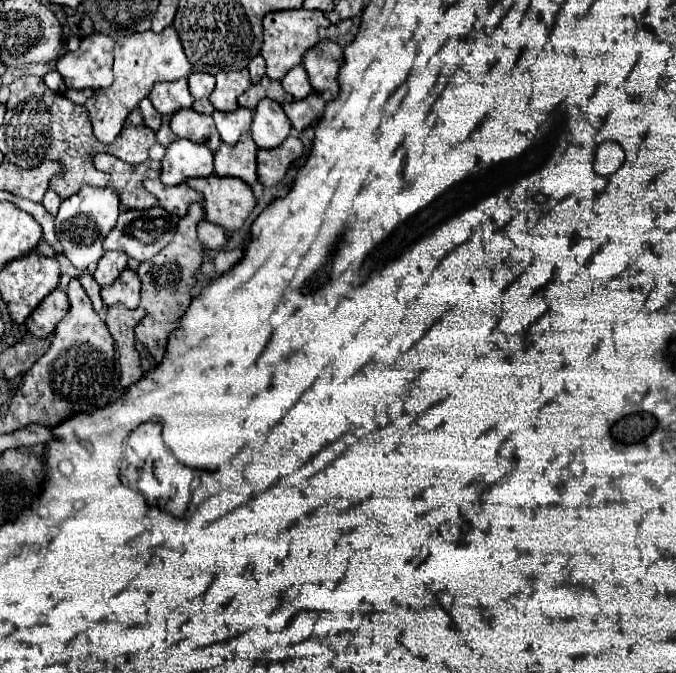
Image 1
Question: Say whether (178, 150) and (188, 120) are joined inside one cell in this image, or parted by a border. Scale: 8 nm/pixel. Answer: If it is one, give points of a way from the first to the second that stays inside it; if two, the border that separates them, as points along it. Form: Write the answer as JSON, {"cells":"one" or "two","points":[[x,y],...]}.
{"cells":"two","points":[[174,138],[188,139],[192,142],[195,142],[196,144],[203,144],[204,146],[207,146],[213,153]]}

